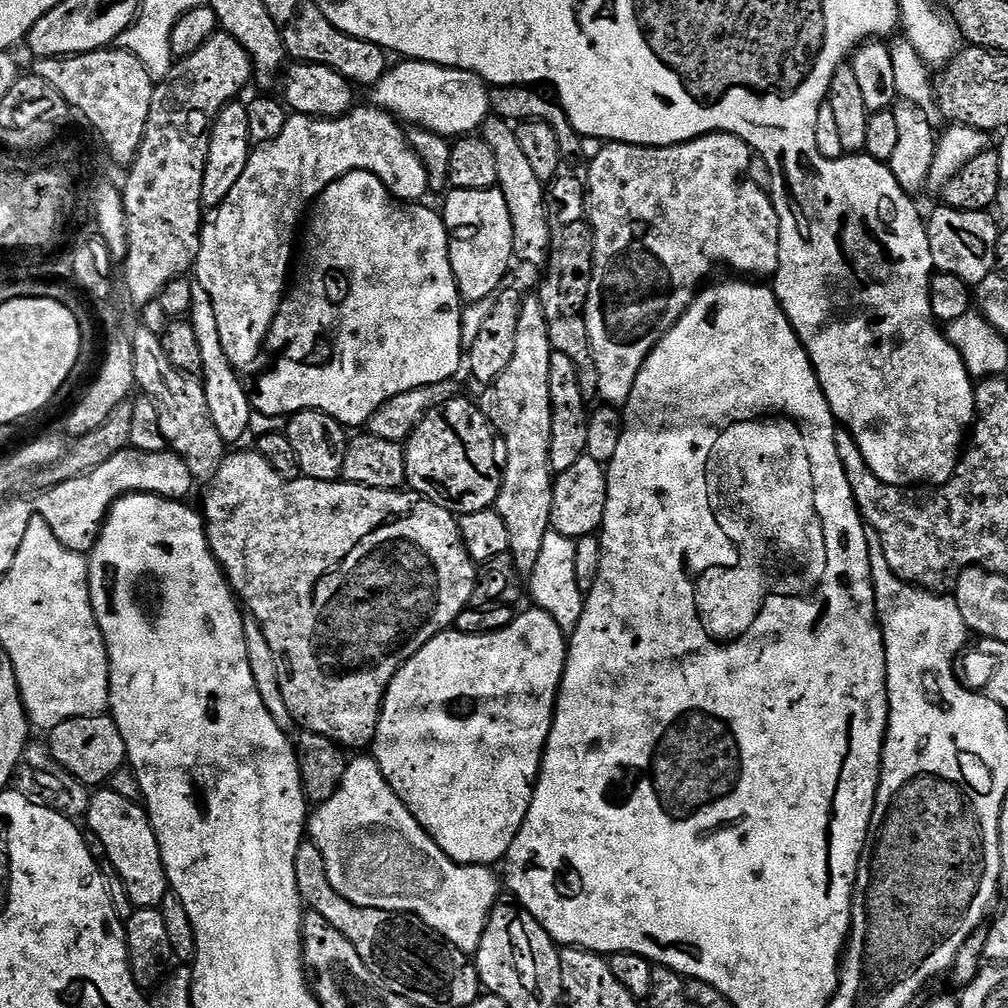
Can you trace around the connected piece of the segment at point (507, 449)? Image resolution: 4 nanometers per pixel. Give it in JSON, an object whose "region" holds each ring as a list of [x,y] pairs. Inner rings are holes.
{"region":[[[525,295],[520,302],[518,331],[514,337],[514,358],[510,358],[510,366],[506,366],[506,370],[498,374],[496,381],[487,385],[481,391],[484,393],[478,396],[481,410],[488,413],[495,435],[502,441],[500,493],[494,507],[510,530],[510,546],[507,555],[512,556],[511,567],[524,578],[532,575],[534,565],[538,563],[538,554],[542,551],[542,538],[546,538],[546,534],[552,527],[552,486],[554,483],[554,473],[550,466],[550,422],[552,421],[550,358],[552,354],[550,330],[546,330],[546,314],[542,314],[542,302],[539,295]]]}

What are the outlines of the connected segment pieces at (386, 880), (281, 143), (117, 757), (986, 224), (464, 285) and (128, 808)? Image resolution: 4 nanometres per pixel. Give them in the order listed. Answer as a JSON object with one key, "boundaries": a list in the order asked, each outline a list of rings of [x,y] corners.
{"boundaries":[[[[360,754],[357,758],[349,759],[348,769],[342,778],[342,782],[338,786],[338,790],[334,794],[334,798],[330,798],[326,803],[319,805],[311,813],[310,819],[306,825],[307,835],[310,837],[311,843],[315,844],[316,849],[322,854],[322,858],[326,862],[326,878],[330,878],[330,886],[334,886],[334,890],[338,890],[338,894],[342,898],[346,898],[350,902],[354,902],[363,908],[385,908],[388,911],[403,912],[416,916],[426,926],[434,929],[439,936],[445,936],[450,943],[458,946],[458,950],[474,954],[480,948],[482,942],[482,934],[486,930],[486,922],[488,915],[492,912],[492,907],[498,903],[496,896],[502,892],[502,884],[496,881],[496,876],[491,867],[481,866],[478,864],[455,864],[451,858],[446,855],[430,838],[430,834],[426,834],[426,830],[414,818],[414,814],[410,814],[410,810],[398,798],[398,794],[388,785],[386,778],[382,774],[382,770],[376,765],[375,759],[371,755]]],[[[375,106],[360,107],[353,107],[351,112],[339,116],[337,120],[289,115],[278,138],[269,144],[253,147],[252,156],[246,162],[246,170],[242,178],[238,178],[234,190],[230,190],[230,194],[226,194],[222,203],[203,221],[194,280],[210,294],[222,349],[237,370],[250,367],[259,358],[260,351],[265,351],[268,331],[290,284],[290,273],[294,268],[292,247],[295,244],[297,247],[298,233],[310,205],[326,190],[326,186],[347,172],[372,172],[388,187],[393,198],[401,202],[420,202],[425,199],[424,195],[429,195],[426,166],[422,166],[422,158],[418,158],[415,148],[408,143],[405,129],[400,129],[403,127],[396,117]]],[[[111,715],[87,716],[86,718],[70,718],[66,722],[62,722],[57,728],[51,729],[50,738],[47,737],[46,743],[52,751],[52,756],[66,771],[74,778],[78,778],[86,786],[92,784],[100,784],[96,786],[104,786],[112,779],[112,775],[119,768],[125,767],[128,759],[128,751],[126,750],[126,742],[122,742],[122,734],[118,730],[118,726],[112,720]]],[[[940,206],[932,217],[927,217],[926,223],[932,266],[936,272],[954,274],[969,286],[977,286],[984,278],[997,271],[996,247],[1001,229],[987,211],[963,212],[957,208]]],[[[499,187],[487,188],[486,190],[458,190],[452,188],[449,196],[444,200],[444,208],[442,207],[442,215],[444,217],[444,225],[448,231],[448,253],[450,254],[450,266],[454,270],[454,278],[456,285],[460,291],[461,301],[471,302],[473,300],[492,300],[493,297],[501,291],[504,279],[508,276],[508,267],[514,264],[514,226],[510,222],[510,206],[506,206],[506,198],[500,193]]],[[[100,790],[92,797],[86,823],[89,828],[87,831],[102,842],[106,860],[112,863],[113,870],[124,879],[133,905],[136,908],[159,908],[170,895],[170,885],[162,862],[156,829],[150,822],[147,811],[140,804],[130,802],[130,798],[122,798],[122,794]]]]}

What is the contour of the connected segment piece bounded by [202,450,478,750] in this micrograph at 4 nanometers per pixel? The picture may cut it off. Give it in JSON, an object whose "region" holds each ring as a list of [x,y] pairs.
{"region":[[[255,450],[236,452],[233,456],[232,453],[225,455],[207,488],[202,515],[207,521],[208,544],[224,569],[224,575],[239,603],[246,609],[247,615],[259,622],[266,634],[266,642],[270,642],[274,663],[278,666],[278,686],[282,686],[282,698],[286,698],[286,707],[290,709],[290,714],[303,731],[322,734],[348,750],[367,749],[364,747],[367,744],[369,747],[375,741],[384,696],[400,667],[414,658],[414,654],[418,654],[418,650],[422,650],[422,646],[426,646],[426,642],[433,640],[439,632],[449,631],[455,625],[458,614],[462,614],[473,603],[478,565],[470,558],[462,542],[459,519],[442,506],[411,490],[367,488],[334,480],[287,480]]]}

